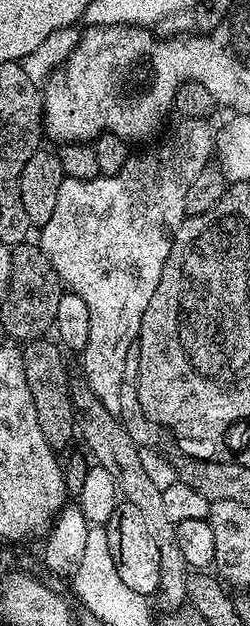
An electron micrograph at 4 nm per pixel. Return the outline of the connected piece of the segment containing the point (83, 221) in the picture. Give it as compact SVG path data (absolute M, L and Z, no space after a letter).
M186 117L179 123L181 125L157 149L148 149L145 153L133 152L126 159L122 171L118 171L114 175L109 177L101 175L94 179L65 177L62 187L58 187L58 203L54 206L54 215L50 215L50 223L46 223L39 230L40 238L38 238L38 244L50 259L54 271L58 271L61 282L71 292L77 293L85 301L86 308L90 311L90 339L86 339L86 347L82 350L84 377L88 380L85 381L86 387L100 400L102 407L106 407L115 414L119 414L122 407L122 383L126 375L126 355L130 351L130 347L137 344L140 328L142 327L142 315L146 315L146 307L150 304L150 299L154 295L154 287L158 287L158 279L162 279L162 267L166 267L166 259L170 255L170 247L172 246L174 235L186 216L184 212L186 191L190 187L190 183L194 183L198 171L202 171L202 167L209 165L214 157L214 133L213 130L208 130L207 124L209 122L207 120L198 117Z

